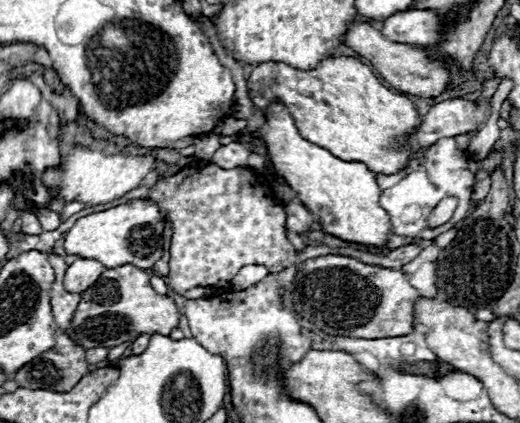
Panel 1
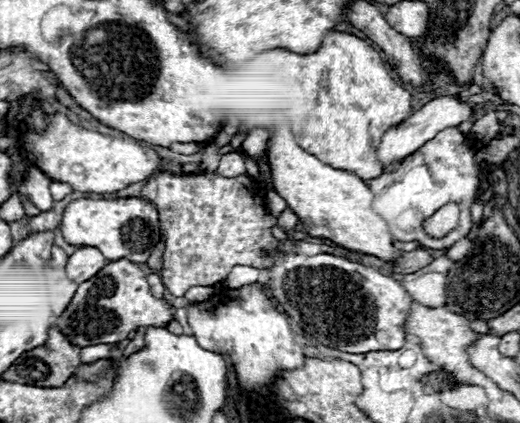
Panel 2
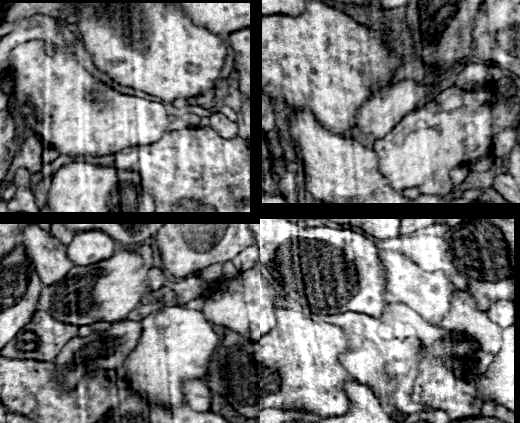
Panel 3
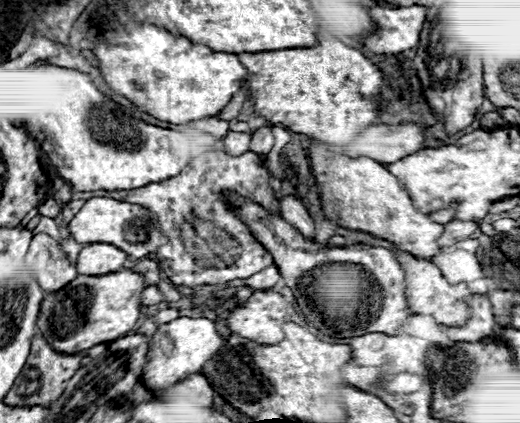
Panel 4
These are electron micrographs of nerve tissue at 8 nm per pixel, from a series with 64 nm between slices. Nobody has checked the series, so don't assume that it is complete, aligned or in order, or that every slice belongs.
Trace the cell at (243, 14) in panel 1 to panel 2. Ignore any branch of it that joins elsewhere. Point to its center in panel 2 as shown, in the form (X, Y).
(267, 8)

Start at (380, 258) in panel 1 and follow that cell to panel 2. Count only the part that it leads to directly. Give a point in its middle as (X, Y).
(410, 262)

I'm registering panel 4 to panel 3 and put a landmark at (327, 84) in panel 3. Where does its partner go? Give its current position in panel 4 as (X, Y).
(338, 108)

